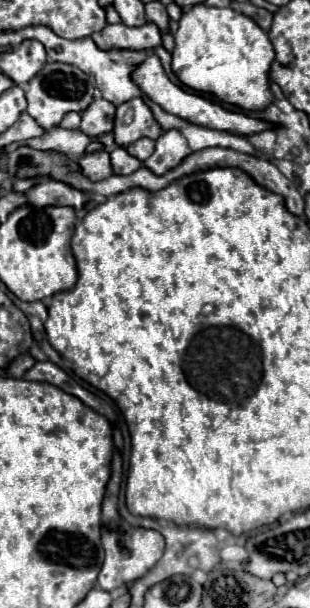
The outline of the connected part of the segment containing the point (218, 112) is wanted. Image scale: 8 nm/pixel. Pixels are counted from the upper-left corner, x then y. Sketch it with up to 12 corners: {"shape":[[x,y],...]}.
{"shape":[[151,55],[133,81],[167,113],[205,129],[253,135],[269,125],[187,93]]}

